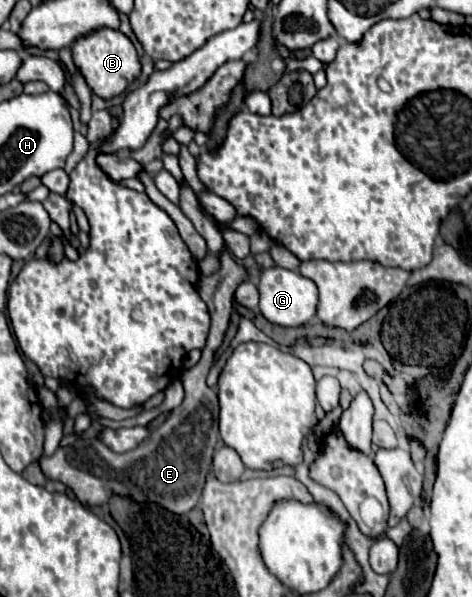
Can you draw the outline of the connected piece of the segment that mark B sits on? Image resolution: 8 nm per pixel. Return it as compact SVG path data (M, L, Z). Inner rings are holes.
M111 28L93 30L73 42L71 54L73 54L73 62L79 70L79 74L85 78L87 86L93 90L93 94L97 94L103 100L109 100L109 98L121 94L131 84L131 80L135 80L141 74L141 64L139 64L135 48L133 48L131 40L125 34L121 34L119 30L111 30Z

